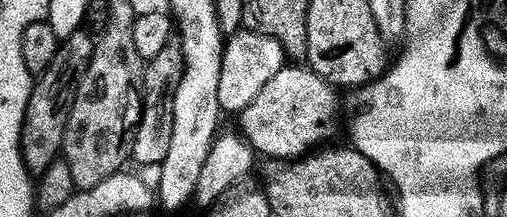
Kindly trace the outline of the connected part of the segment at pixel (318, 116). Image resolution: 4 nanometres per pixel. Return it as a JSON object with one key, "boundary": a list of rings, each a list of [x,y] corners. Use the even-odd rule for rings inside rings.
{"boundary":[[[284,64],[253,96],[252,101],[237,113],[238,132],[242,133],[256,154],[266,158],[302,157],[330,142],[330,137],[338,131],[339,97],[335,93],[338,93],[336,86],[321,79],[321,75],[314,73],[306,64]]]}

